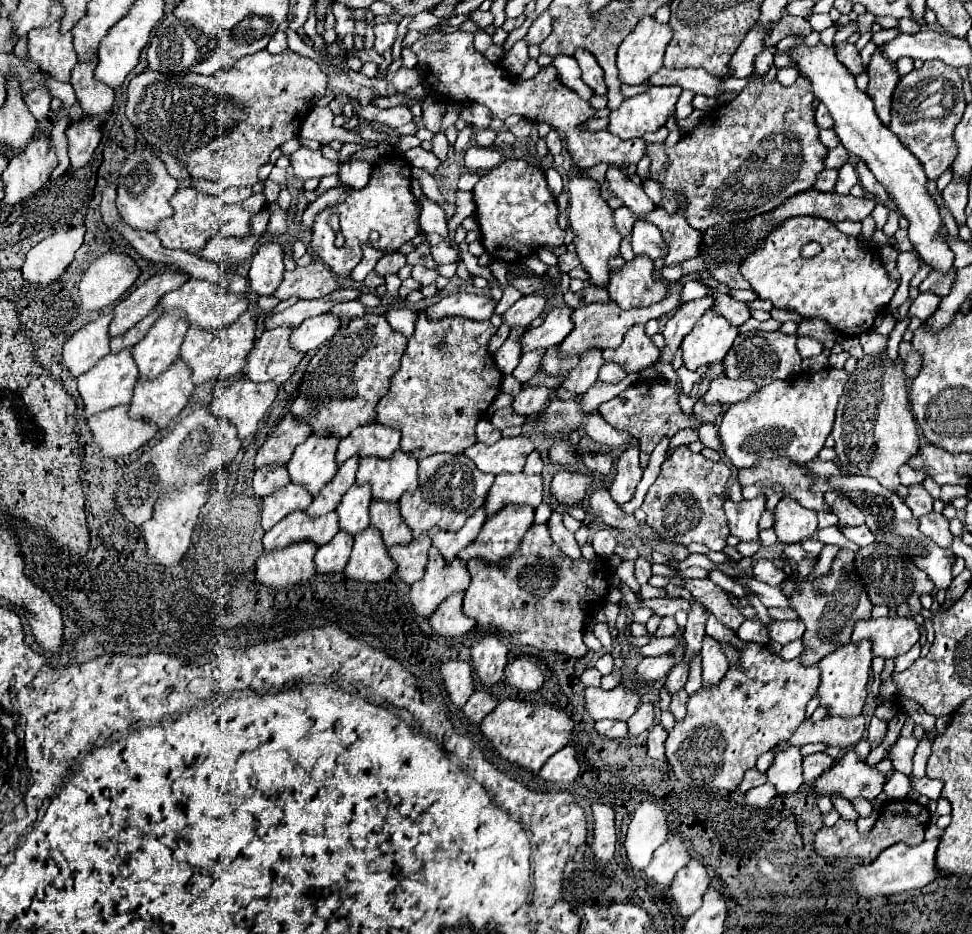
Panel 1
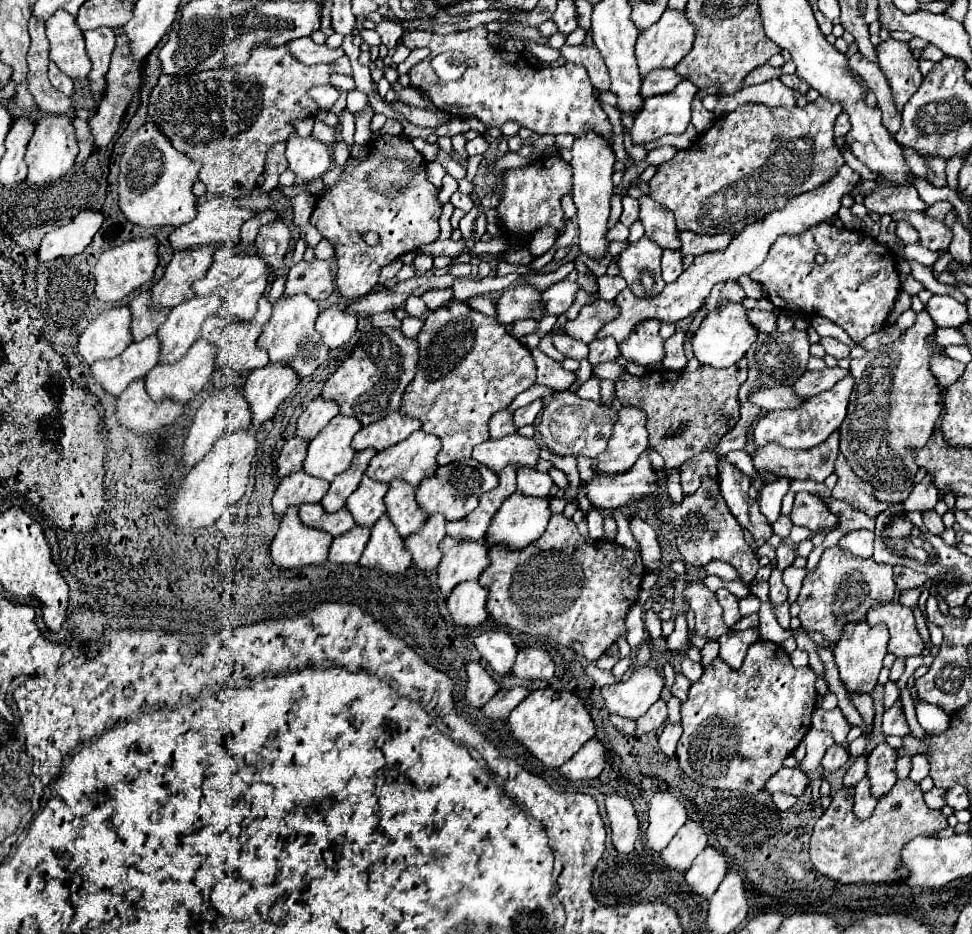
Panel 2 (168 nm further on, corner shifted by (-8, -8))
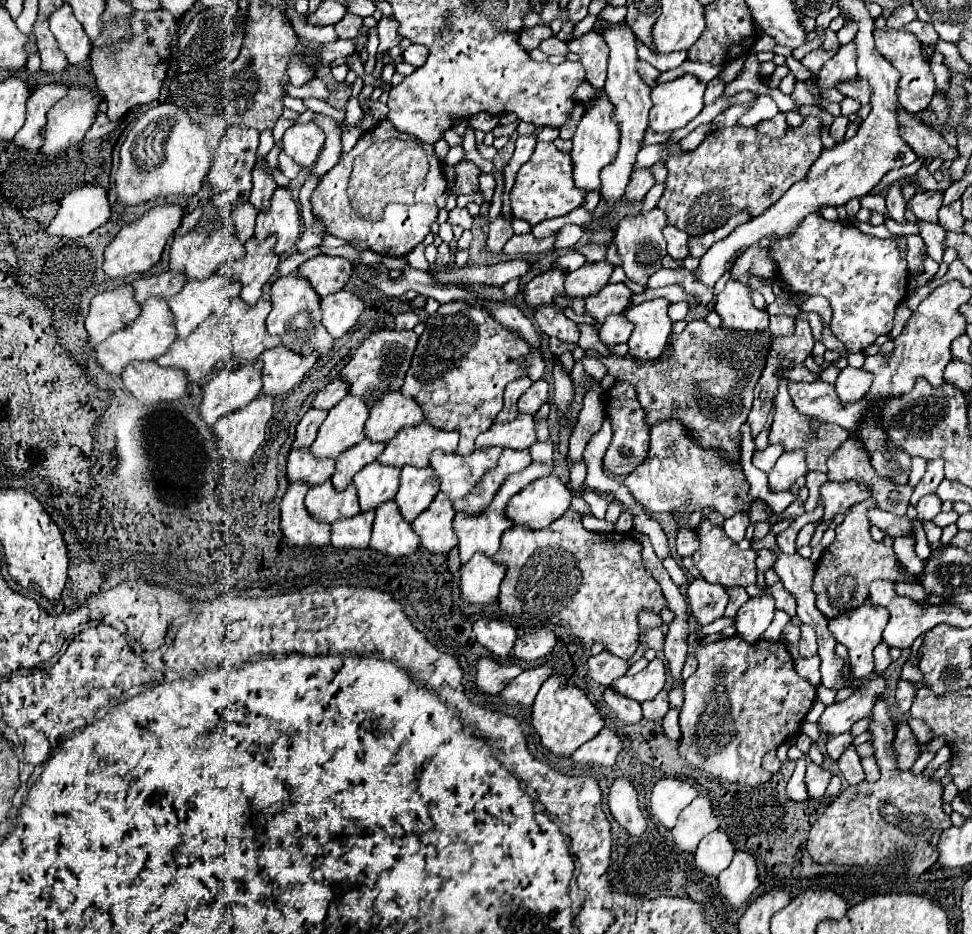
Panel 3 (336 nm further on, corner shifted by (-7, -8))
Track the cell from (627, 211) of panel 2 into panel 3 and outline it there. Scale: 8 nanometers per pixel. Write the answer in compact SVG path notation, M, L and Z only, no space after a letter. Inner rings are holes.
M644 167L644 169L634 169L634 177L632 177L632 181L630 181L630 189L626 191L624 201L630 201L632 205L640 203L654 183L656 183L656 179L654 179L654 175L650 173L648 167Z

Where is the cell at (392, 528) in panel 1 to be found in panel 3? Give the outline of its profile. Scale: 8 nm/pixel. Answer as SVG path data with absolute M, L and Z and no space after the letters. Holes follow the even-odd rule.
M402 467L400 475L400 491L394 501L400 505L402 517L406 521L414 521L426 507L430 507L432 499L440 491L440 481L432 467Z

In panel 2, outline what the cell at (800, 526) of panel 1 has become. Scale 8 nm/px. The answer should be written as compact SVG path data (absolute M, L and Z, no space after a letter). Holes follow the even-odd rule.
M805 491L795 495L795 503L789 517L793 525L807 527L811 533L821 533L837 525L837 517L827 511L823 501L819 501L819 497L815 497L813 493L805 493Z

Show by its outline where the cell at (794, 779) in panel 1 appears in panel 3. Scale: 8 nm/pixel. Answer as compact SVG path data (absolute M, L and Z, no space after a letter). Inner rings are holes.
M876 677L866 685L860 685L858 693L854 693L850 699L826 707L826 711L820 717L820 729L828 735L840 735L850 731L850 727L856 721L872 713L874 703L884 691L886 691L886 681L882 677Z

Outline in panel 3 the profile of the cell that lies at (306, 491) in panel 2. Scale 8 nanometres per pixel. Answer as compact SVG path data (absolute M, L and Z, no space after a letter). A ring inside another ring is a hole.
M310 447L292 449L288 455L288 481L306 481L308 485L318 485L328 481L334 473L334 459L318 459L312 455Z

